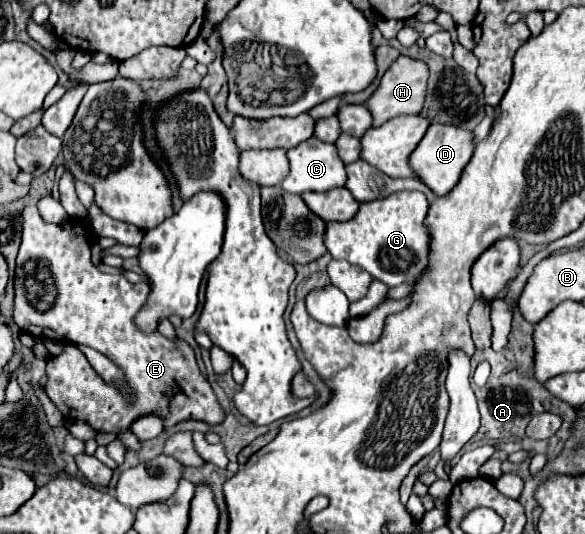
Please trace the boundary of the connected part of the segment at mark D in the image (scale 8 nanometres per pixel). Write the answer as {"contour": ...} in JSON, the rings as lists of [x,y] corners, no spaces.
{"contour":[[[429,125],[425,137],[419,141],[419,145],[415,147],[415,151],[411,153],[411,169],[415,173],[415,177],[425,183],[435,197],[447,195],[459,181],[463,167],[469,163],[471,155],[473,155],[473,133],[459,129],[459,127],[447,127],[447,125]]]}

